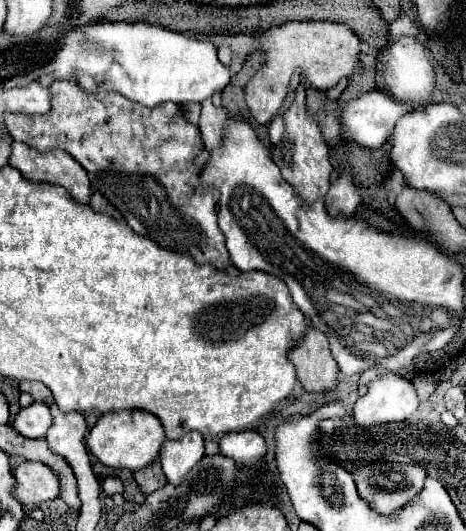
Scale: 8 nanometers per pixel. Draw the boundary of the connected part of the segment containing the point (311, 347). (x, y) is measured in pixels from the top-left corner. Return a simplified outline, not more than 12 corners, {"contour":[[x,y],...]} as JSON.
{"contour":[[311,327],[289,351],[305,391],[339,383],[325,333]]}

